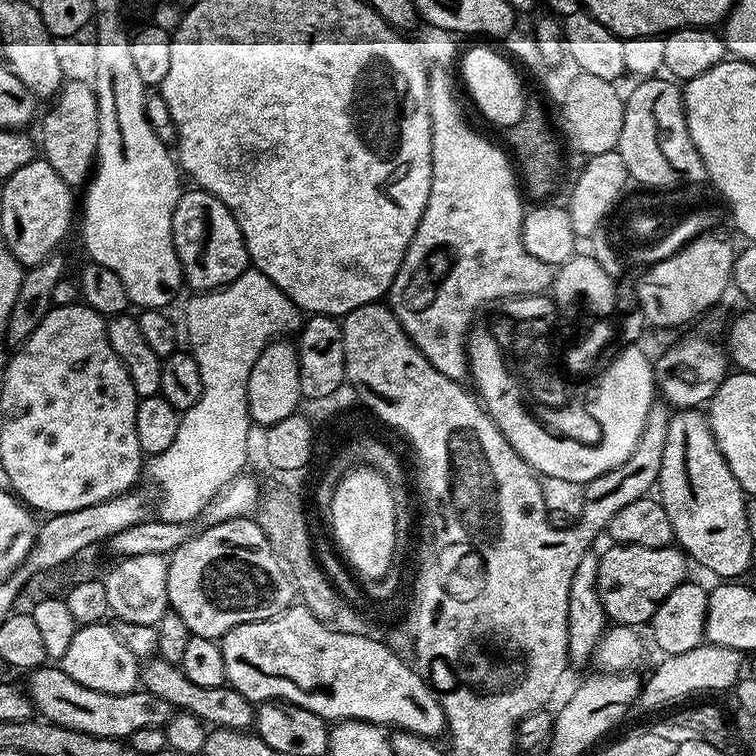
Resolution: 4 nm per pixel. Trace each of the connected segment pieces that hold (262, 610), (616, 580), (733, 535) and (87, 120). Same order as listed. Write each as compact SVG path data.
M243 516L226 522L209 524L201 527L201 532L189 535L182 546L170 553L168 560L168 606L178 614L189 628L191 635L219 641L234 626L246 622L269 620L281 616L292 607L298 591L284 562L276 556L267 541L266 534L260 529L255 519Z
M613 543L611 547L600 554L597 586L600 592L600 600L604 604L607 619L615 625L628 627L641 627L647 625L658 606L675 590L678 585L689 579L688 564L690 560L679 547L651 548L650 546L634 546L633 544Z
M682 408L672 413L670 431L666 433L666 451L662 453L658 499L663 504L666 514L670 514L675 543L695 563L697 560L706 571L720 576L716 578L743 577L740 575L747 570L754 548L754 542L750 538L750 526L746 526L746 493L738 478L734 478L714 438L707 415L700 408Z
M67 79L61 85L59 92L53 99L53 106L42 122L42 138L40 137L40 150L43 159L57 171L58 176L71 188L78 188L87 181L96 160L97 140L100 137L98 126L97 98L93 85Z

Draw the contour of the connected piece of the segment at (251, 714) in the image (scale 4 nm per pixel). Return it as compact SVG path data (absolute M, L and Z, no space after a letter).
M149 658L143 661L139 683L143 691L158 694L158 698L166 698L173 709L189 712L213 729L233 728L242 732L251 729L256 723L256 704L248 700L246 694L234 690L227 682L222 686L198 686L186 678L179 664L171 664L161 658Z

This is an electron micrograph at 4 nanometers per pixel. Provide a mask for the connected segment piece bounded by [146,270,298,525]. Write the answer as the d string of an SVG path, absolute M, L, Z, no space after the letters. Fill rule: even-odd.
M249 270L238 278L234 278L234 282L230 282L225 288L216 288L212 292L202 292L193 295L187 301L188 313L186 314L186 322L189 323L190 340L188 348L191 351L192 356L198 362L198 370L202 370L202 398L198 398L198 402L194 402L194 406L190 411L183 413L180 418L180 425L178 426L178 435L174 438L174 443L171 444L167 450L162 450L162 454L151 457L146 464L146 476L156 483L156 488L160 491L160 501L155 501L154 508L158 511L159 519L166 522L174 522L175 524L191 525L192 519L203 517L204 508L215 496L224 489L234 477L241 475L245 471L244 463L248 460L248 436L250 430L252 430L251 416L249 414L248 406L248 379L250 378L250 370L254 366L254 362L262 354L262 350L267 344L272 343L281 334L288 334L292 327L295 329L296 316L298 317L298 309L295 302L288 297L284 291L278 286L274 286L274 282L270 282L270 278L266 278L266 274L257 272L255 270Z

